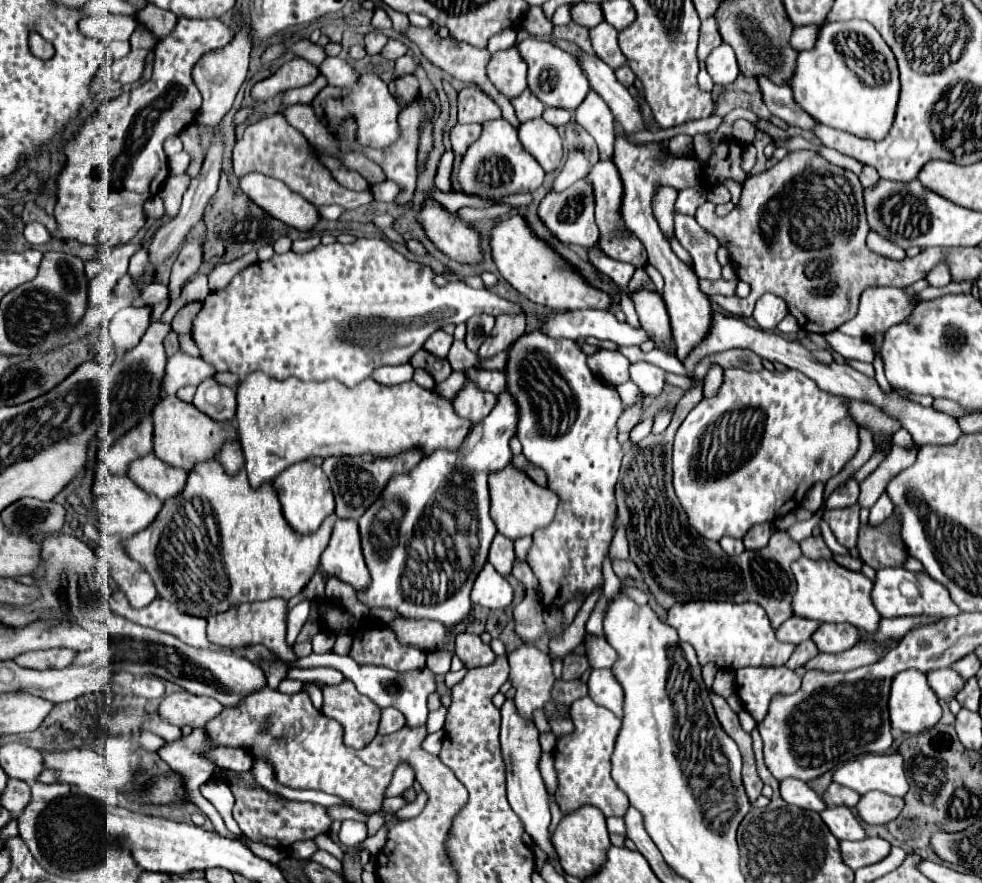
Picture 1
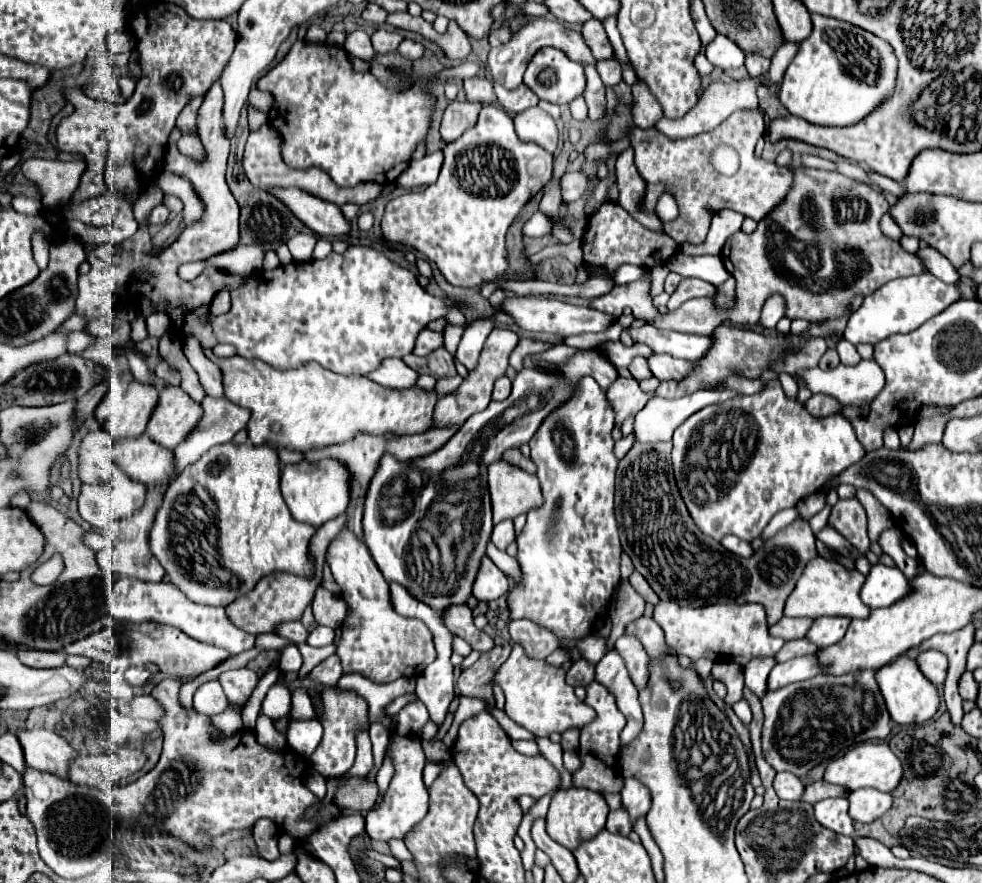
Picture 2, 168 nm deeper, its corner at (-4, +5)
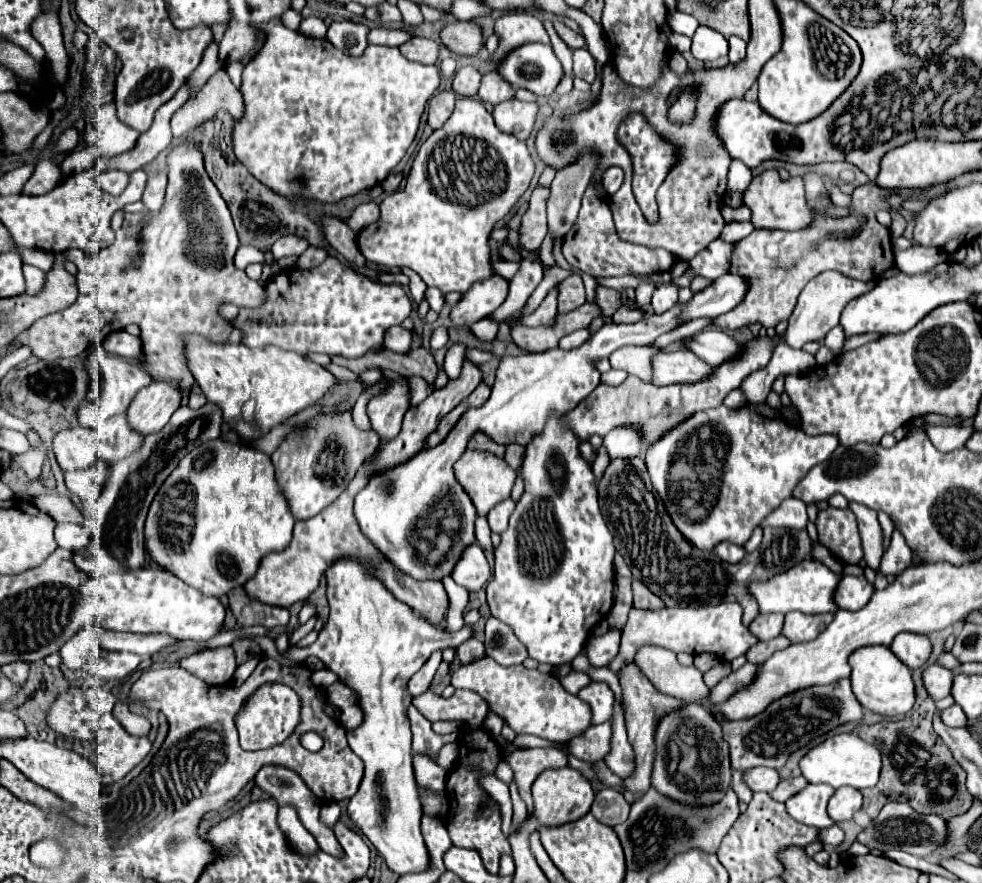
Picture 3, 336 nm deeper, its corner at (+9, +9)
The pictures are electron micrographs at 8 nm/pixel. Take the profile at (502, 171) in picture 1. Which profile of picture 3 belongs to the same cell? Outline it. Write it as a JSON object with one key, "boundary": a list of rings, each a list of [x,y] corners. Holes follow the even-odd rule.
{"boundary":[[[460,97],[450,121],[422,143],[406,187],[386,195],[380,203],[380,219],[358,233],[358,247],[372,263],[414,269],[428,287],[436,287],[442,293],[466,293],[476,281],[492,277],[490,233],[496,221],[500,221],[528,189],[534,169],[526,143],[518,141],[514,135],[502,133],[478,99]]]}

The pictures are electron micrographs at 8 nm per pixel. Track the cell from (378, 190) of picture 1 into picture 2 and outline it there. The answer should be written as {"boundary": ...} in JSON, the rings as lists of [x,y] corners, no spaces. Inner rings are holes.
{"boundary":[[[451,101],[443,113],[441,121],[441,139],[445,143],[455,141],[459,135],[463,135],[465,129],[475,125],[475,119],[481,111],[479,103],[471,101]]]}

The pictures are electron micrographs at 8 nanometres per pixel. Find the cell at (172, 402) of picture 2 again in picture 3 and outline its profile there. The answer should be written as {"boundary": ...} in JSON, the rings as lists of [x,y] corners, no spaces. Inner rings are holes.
{"boundary":[[[152,383],[138,391],[126,413],[130,427],[142,435],[162,431],[172,413],[180,407],[182,393],[170,383]]]}

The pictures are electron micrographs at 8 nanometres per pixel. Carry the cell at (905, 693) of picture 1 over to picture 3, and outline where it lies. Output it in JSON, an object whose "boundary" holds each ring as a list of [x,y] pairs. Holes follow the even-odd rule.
{"boundary":[[[874,645],[874,647],[858,649],[850,657],[850,665],[852,665],[852,675],[850,675],[852,689],[864,709],[870,709],[884,717],[898,717],[912,711],[916,703],[916,685],[912,681],[912,673],[892,653],[890,647]]]}

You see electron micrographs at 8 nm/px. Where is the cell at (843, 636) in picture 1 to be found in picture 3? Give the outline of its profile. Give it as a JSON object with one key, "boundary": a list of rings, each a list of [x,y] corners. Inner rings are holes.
{"boundary":[[[800,611],[788,613],[782,635],[786,635],[792,643],[812,641],[830,625],[832,617],[834,617],[832,613],[822,613],[822,615],[806,615]]]}

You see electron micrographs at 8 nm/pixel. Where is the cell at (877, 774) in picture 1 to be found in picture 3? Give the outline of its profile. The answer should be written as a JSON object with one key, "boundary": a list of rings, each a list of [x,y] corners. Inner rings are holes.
{"boundary":[[[842,733],[826,739],[824,743],[808,751],[808,755],[800,761],[802,775],[810,783],[826,783],[826,785],[832,785],[834,789],[842,785],[850,785],[854,789],[874,787],[878,783],[880,767],[882,767],[882,759],[880,759],[878,747],[872,743],[866,743],[864,739],[852,733]]]}

